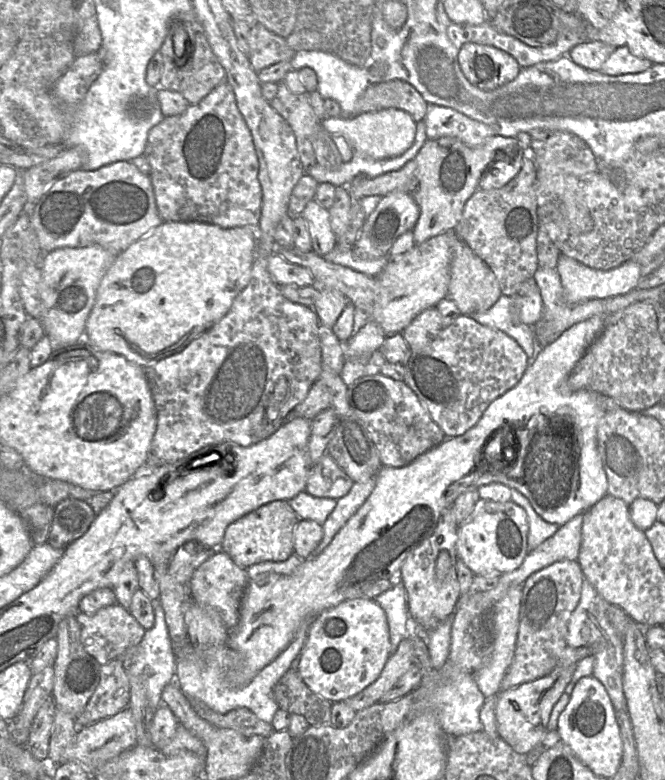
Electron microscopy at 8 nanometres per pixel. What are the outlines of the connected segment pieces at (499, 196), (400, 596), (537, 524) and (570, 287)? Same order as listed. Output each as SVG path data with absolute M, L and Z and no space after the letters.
M527 151L520 171L505 186L476 190L465 203L461 219L453 229L456 236L492 270L505 296L515 296L519 285L533 277L539 267L536 250L539 229L536 180L536 165L530 151Z
M400 580L374 599L385 611L389 627L391 654L417 625L409 620L407 595Z
M512 488L511 501L521 506L527 515L529 531L527 547L529 552L551 537L559 528L558 525L544 521L534 510L529 500L518 490Z
M560 254L556 267L563 287L563 297L570 304L579 304L591 299L610 298L634 289L642 279L641 265L632 259L609 270L600 270Z

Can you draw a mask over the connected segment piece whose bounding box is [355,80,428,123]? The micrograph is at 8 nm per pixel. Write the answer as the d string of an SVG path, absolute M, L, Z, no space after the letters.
M391 80L369 86L358 99L355 115L396 108L407 112L417 123L424 119L428 103L409 83Z

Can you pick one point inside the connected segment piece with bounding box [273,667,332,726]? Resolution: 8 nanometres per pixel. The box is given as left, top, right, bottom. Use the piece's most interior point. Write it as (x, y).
(291, 693)

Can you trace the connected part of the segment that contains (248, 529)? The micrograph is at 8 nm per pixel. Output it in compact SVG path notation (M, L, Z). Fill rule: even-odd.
M289 501L269 502L230 524L221 549L243 568L263 561L284 561L294 553L294 530L299 520Z

